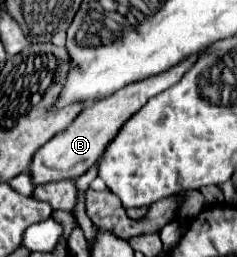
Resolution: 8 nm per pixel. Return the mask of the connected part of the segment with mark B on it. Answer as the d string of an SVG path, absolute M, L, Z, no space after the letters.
M197 55L185 59L183 63L175 65L173 69L169 69L165 73L159 73L157 77L149 77L145 81L137 81L137 85L127 85L125 89L119 89L119 93L113 93L113 97L105 97L105 99L97 101L95 105L87 105L71 121L71 125L65 131L61 131L55 137L51 137L35 153L35 157L33 157L31 165L29 165L29 175L33 179L33 185L43 185L43 183L51 183L51 181L65 181L65 179L77 179L79 175L83 175L89 167L95 165L95 161L105 151L105 145L117 135L121 125L133 113L137 113L147 103L147 99L155 97L157 93L161 93L167 87L175 85L187 73L187 69L193 65L195 59L197 59Z

